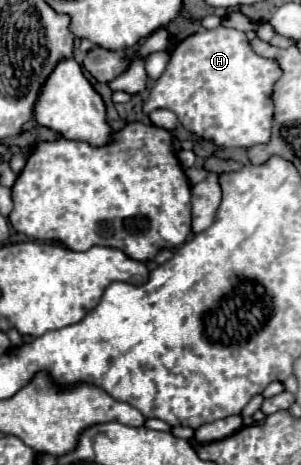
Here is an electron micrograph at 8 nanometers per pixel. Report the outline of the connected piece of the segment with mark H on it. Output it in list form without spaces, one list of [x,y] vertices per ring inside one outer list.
[[[220,25],[212,31],[208,29],[198,31],[176,45],[164,75],[150,89],[150,95],[144,103],[144,111],[150,113],[154,109],[170,109],[172,113],[176,113],[178,123],[184,129],[196,133],[198,137],[212,141],[218,147],[250,149],[254,145],[270,141],[272,117],[274,117],[272,89],[280,77],[282,77],[282,67],[278,65],[276,59],[266,59],[256,55],[250,49],[246,33]]]

